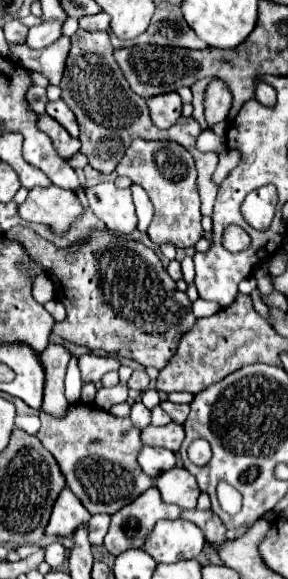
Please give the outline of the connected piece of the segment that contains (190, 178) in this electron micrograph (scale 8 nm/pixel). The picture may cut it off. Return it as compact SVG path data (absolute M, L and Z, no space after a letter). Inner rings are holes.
M134 140L116 166L116 174L128 176L134 184L142 186L154 204L154 220L148 228L148 236L152 242L162 244L172 242L178 248L194 246L202 236L204 230L200 226L200 196L196 190L196 166L192 154L184 150L184 146L176 142L148 142L148 140Z

